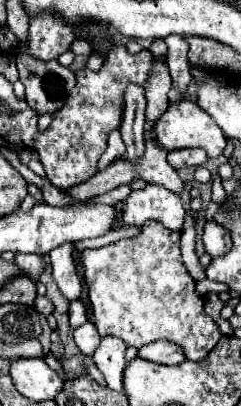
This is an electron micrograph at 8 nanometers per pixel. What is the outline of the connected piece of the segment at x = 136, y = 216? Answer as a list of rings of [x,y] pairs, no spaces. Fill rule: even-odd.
[[[147,185],[145,189],[133,191],[127,201],[125,201],[125,209],[123,209],[123,225],[145,225],[149,220],[156,220],[162,223],[166,228],[173,229],[177,233],[181,233],[183,229],[183,219],[185,219],[185,209],[181,205],[181,199],[171,193],[169,189],[163,189],[159,185]]]

